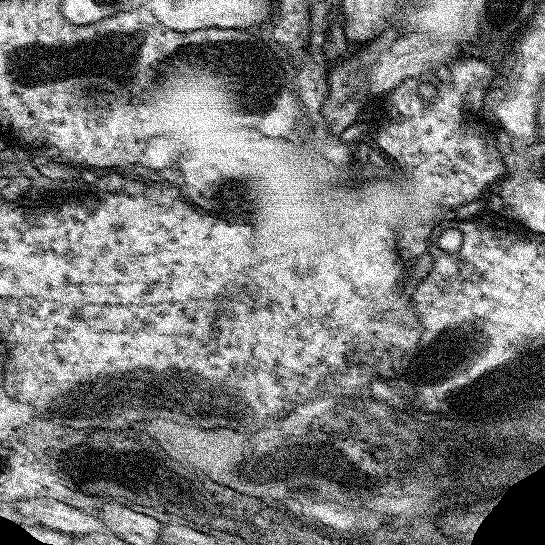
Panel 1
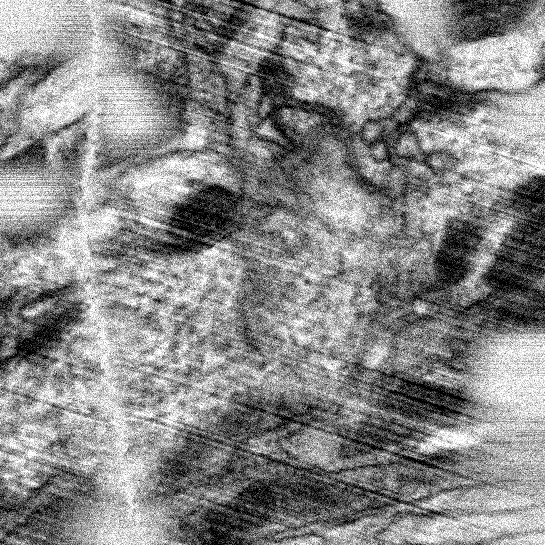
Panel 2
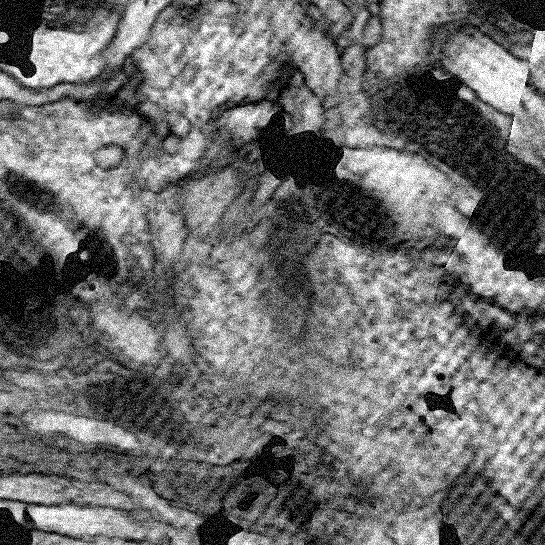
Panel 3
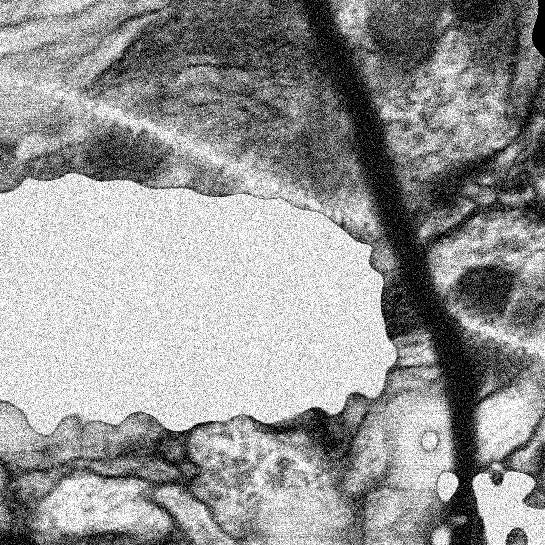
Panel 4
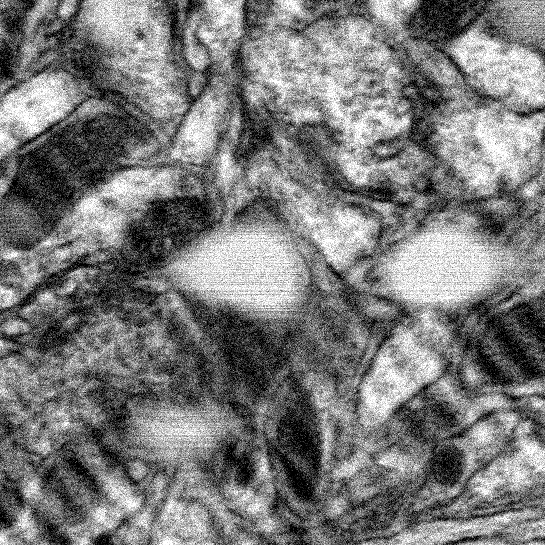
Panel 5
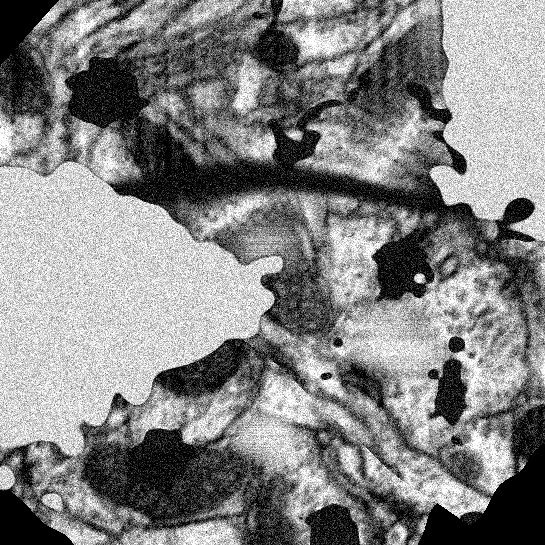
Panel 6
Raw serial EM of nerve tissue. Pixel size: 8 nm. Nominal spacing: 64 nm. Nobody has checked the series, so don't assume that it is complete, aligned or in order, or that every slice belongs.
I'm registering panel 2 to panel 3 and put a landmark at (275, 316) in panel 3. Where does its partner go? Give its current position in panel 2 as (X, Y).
(276, 322)

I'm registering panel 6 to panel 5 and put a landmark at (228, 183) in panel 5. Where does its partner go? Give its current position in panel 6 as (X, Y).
(318, 365)

